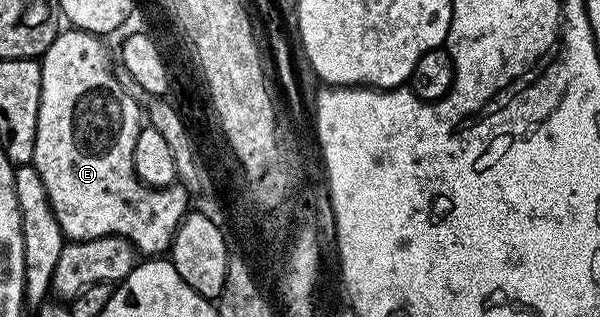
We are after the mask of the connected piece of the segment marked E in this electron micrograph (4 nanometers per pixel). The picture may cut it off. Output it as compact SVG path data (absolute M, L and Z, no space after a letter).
M67 27L44 51L41 58L37 139L31 164L37 175L41 175L41 183L45 183L45 195L49 195L51 209L57 215L57 223L67 241L123 237L140 254L155 259L170 250L171 240L189 212L189 194L178 183L163 189L150 189L137 179L133 147L141 128L141 105L121 91L113 64L107 58L107 49L99 41L102 40L96 34Z

